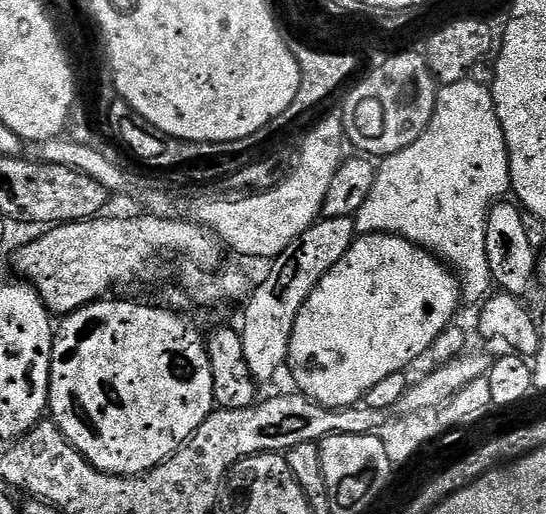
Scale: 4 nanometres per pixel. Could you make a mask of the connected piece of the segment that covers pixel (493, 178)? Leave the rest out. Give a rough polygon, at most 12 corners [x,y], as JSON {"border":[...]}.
{"border":[[490,86],[438,88],[427,131],[376,166],[358,234],[490,284],[511,189]]}

